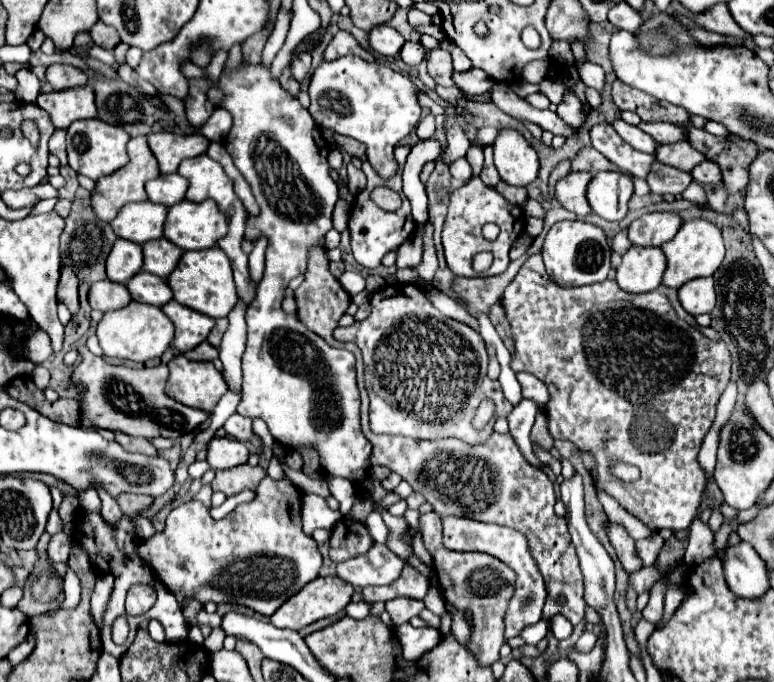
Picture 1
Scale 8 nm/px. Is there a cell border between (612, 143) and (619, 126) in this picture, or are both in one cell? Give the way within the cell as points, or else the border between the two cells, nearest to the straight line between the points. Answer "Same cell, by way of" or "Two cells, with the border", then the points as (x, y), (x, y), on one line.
Two cells, with the border (612, 125), (614, 130), (622, 137), (622, 140), (625, 140), (632, 148), (655, 157)

